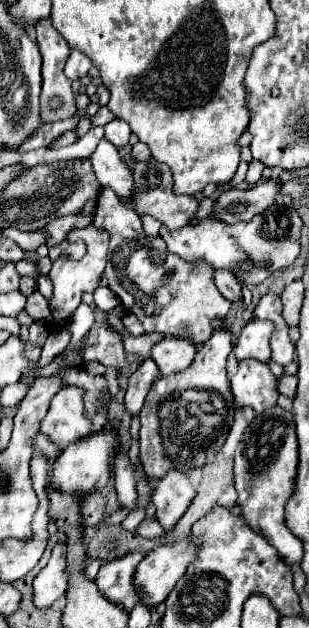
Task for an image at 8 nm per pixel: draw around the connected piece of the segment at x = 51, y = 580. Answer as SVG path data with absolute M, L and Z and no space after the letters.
M58 542L52 548L52 556L48 564L34 578L34 604L38 608L50 608L54 600L64 596L68 588L68 560L66 560L66 544Z

